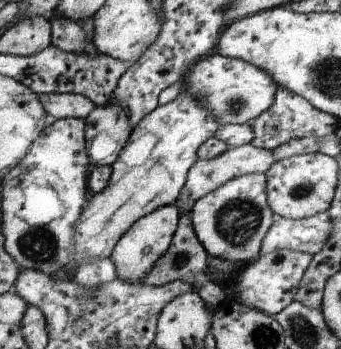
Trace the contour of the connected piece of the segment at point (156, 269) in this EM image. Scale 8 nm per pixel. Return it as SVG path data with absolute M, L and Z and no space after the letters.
M182 215L179 219L179 228L171 248L160 258L160 261L151 269L151 272L148 272L147 276L141 278L140 283L151 286L163 286L183 281L187 284L192 284L192 289L200 294L208 310L214 313L224 304L226 292L212 279L212 275L207 270L209 268L208 265L207 251L197 238L191 216Z

